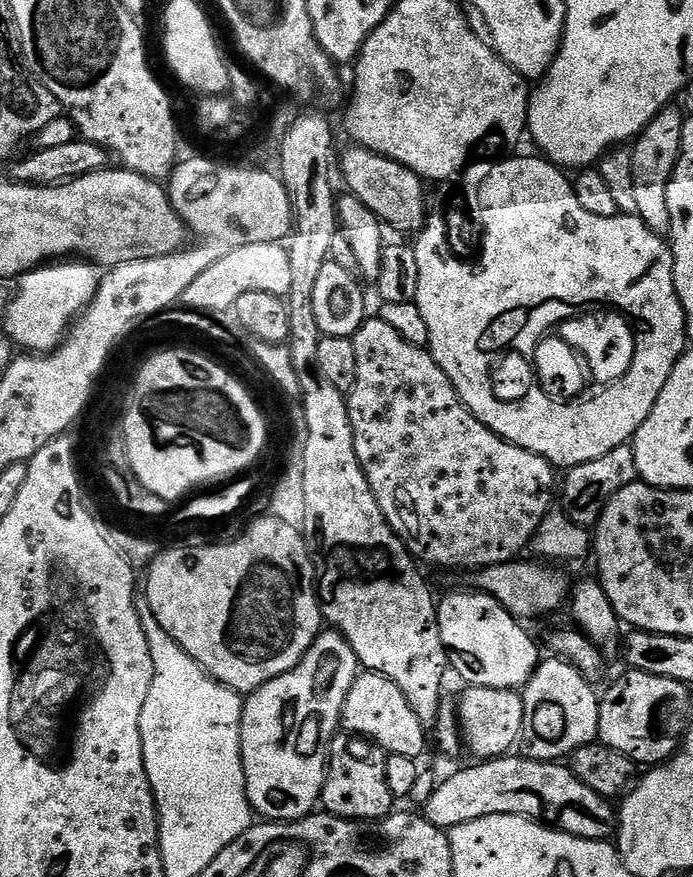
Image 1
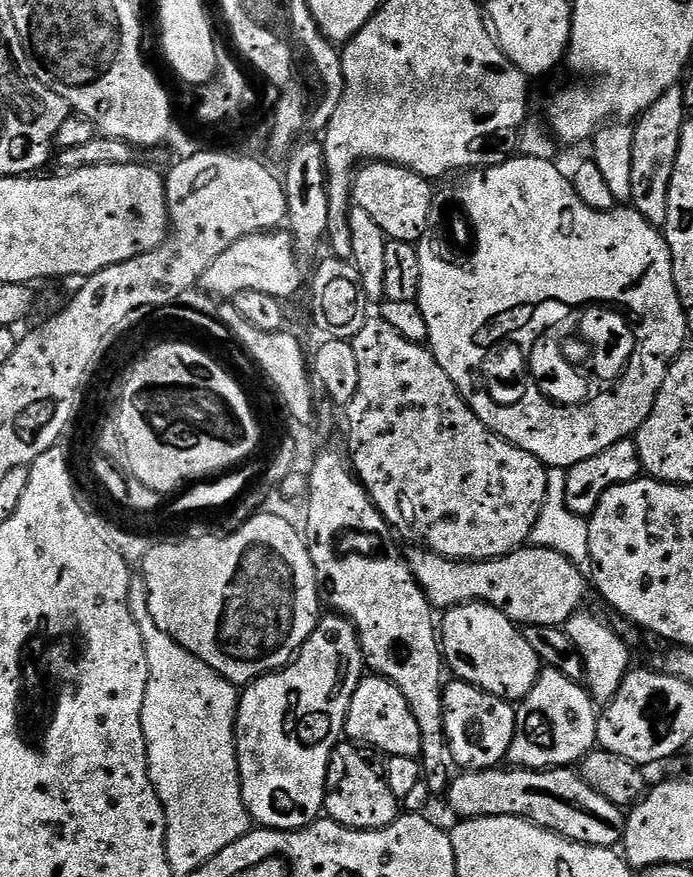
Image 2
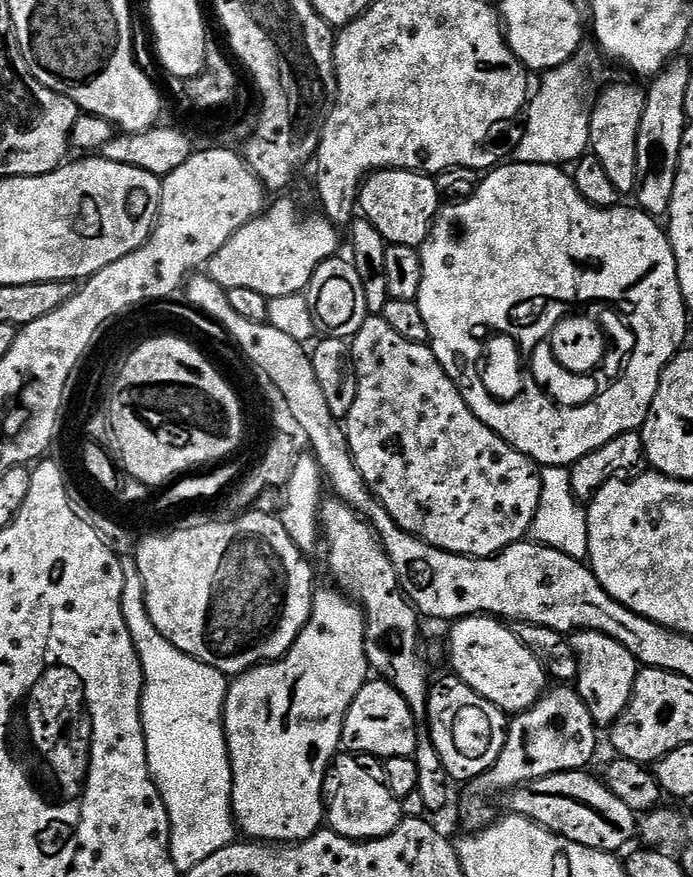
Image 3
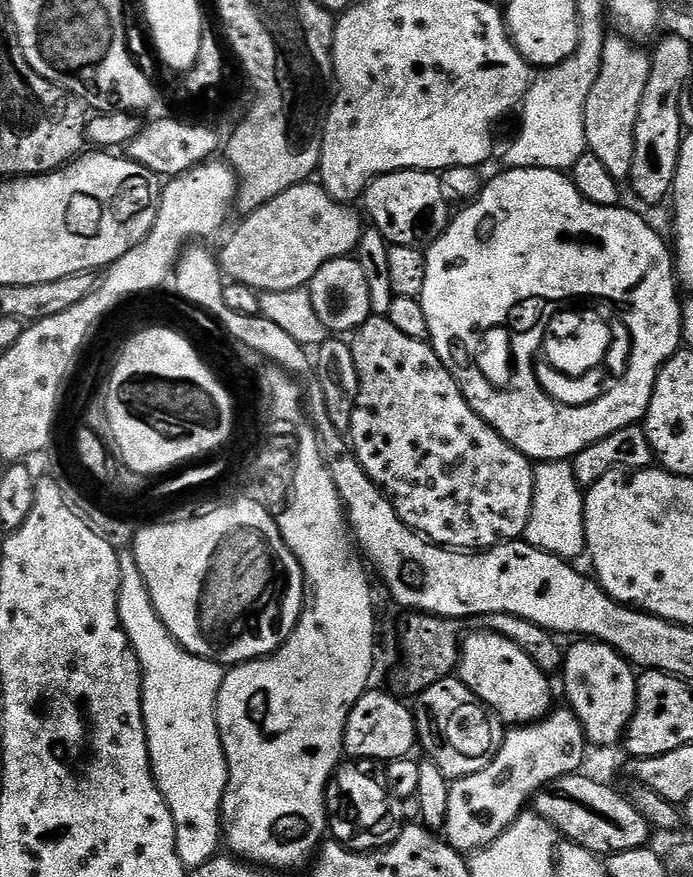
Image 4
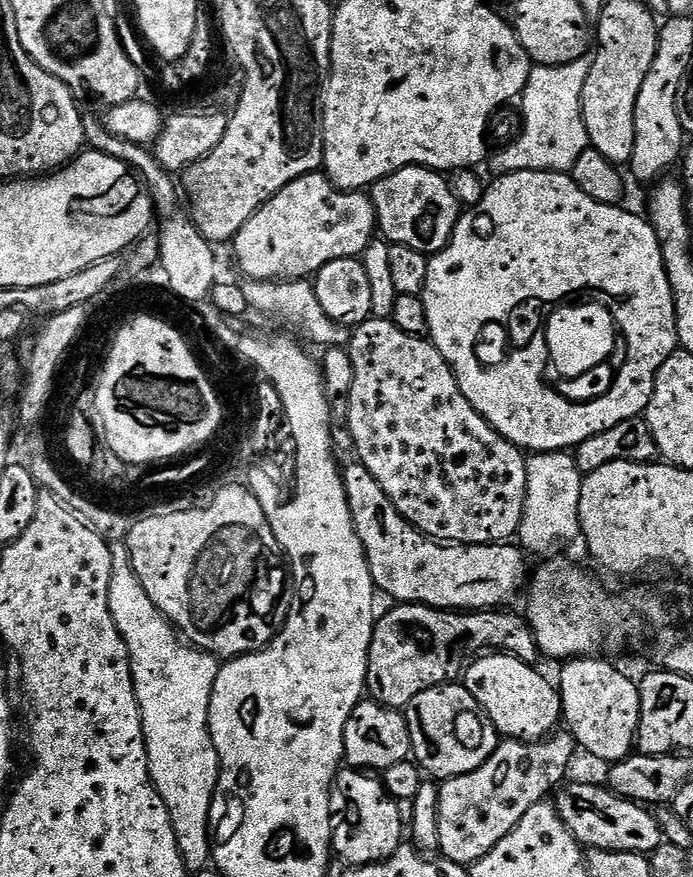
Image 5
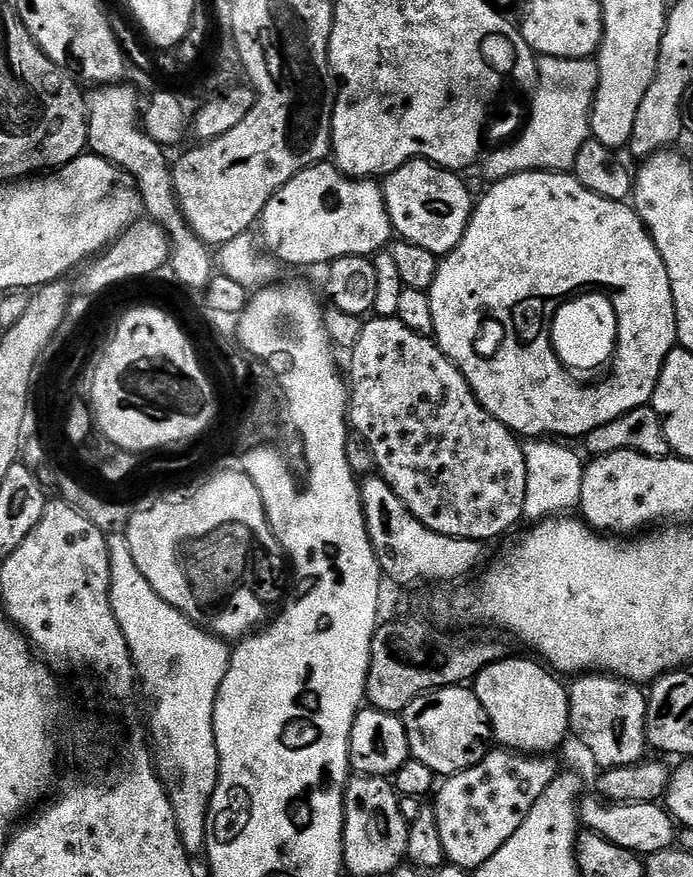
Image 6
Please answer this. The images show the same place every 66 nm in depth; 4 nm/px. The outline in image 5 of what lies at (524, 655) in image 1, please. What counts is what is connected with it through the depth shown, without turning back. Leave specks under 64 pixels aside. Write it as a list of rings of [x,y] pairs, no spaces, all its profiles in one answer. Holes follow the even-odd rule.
[[[484,654],[464,669],[462,683],[480,705],[487,723],[501,737],[531,742],[553,735],[562,724],[562,702],[557,685],[536,671],[540,670],[507,654]]]

